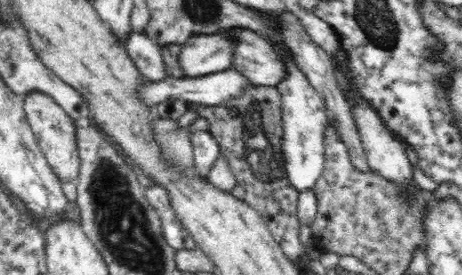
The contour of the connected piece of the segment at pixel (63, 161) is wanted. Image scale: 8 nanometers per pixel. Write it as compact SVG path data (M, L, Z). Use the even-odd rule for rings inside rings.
M33 91L22 96L22 98L28 123L53 172L59 177L59 180L75 182L81 166L77 137L75 136L77 127L75 127L74 119L69 117L65 110L57 104L57 101L47 93Z

